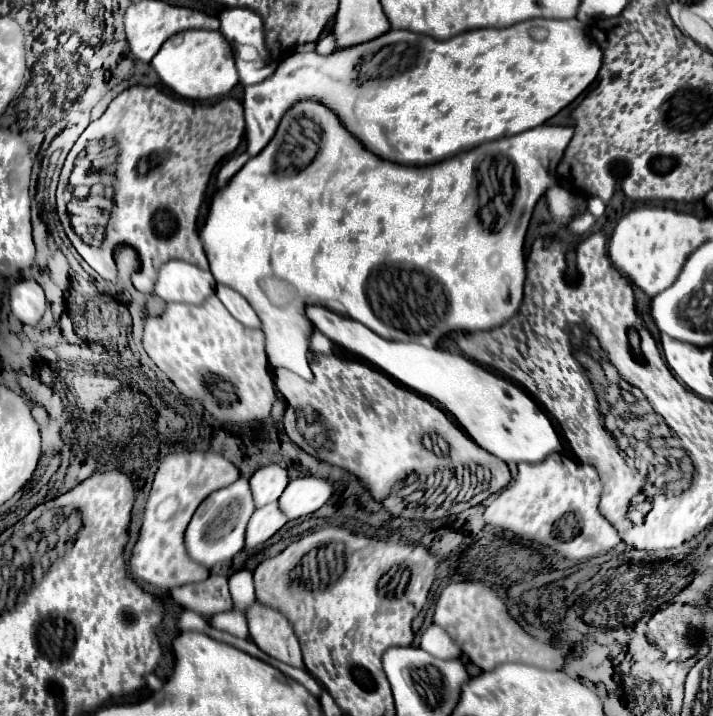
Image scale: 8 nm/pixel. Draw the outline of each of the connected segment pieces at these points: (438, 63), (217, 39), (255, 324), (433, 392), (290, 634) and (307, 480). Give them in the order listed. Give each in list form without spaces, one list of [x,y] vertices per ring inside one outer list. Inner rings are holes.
[[[573,18],[573,20],[527,20],[527,22],[521,22],[521,24],[509,26],[509,28],[489,28],[489,30],[487,28],[477,28],[477,30],[467,30],[463,34],[457,34],[457,36],[453,36],[449,40],[435,40],[435,38],[429,38],[429,36],[423,36],[423,34],[413,34],[413,32],[407,32],[407,30],[391,30],[383,38],[377,38],[377,40],[371,40],[371,42],[347,48],[347,50],[339,50],[339,52],[333,52],[333,54],[327,54],[327,56],[319,56],[317,52],[291,54],[289,58],[285,58],[279,64],[277,72],[271,78],[267,78],[261,84],[245,88],[243,108],[245,108],[245,122],[247,122],[247,154],[253,158],[269,144],[269,140],[273,138],[273,134],[275,134],[275,130],[277,130],[277,126],[281,122],[281,116],[295,102],[299,102],[299,100],[317,100],[317,102],[325,102],[325,106],[333,108],[335,114],[339,114],[341,122],[345,122],[345,126],[355,136],[359,136],[369,150],[375,150],[375,154],[383,156],[385,160],[391,160],[391,162],[397,162],[397,164],[405,164],[405,166],[433,164],[433,162],[451,158],[451,156],[455,156],[455,154],[459,154],[463,150],[471,150],[471,148],[475,148],[475,146],[479,146],[483,142],[499,140],[503,136],[513,136],[513,134],[531,130],[531,128],[547,122],[559,110],[563,110],[567,104],[571,104],[597,78],[597,72],[599,72],[601,64],[603,64],[603,52],[589,50],[589,38],[585,36],[585,28],[583,28],[583,24],[577,18]],[[535,26],[543,26],[543,28],[549,30],[545,40],[535,40],[529,34],[529,30],[535,28]]]
[[[185,30],[181,32],[179,44],[169,38],[163,44],[163,50],[159,50],[159,54],[155,54],[155,58],[151,60],[151,66],[175,94],[187,100],[219,98],[237,84],[233,50],[217,30]]]
[[[217,284],[217,298],[225,304],[225,308],[231,312],[231,316],[237,318],[243,326],[247,326],[247,328],[259,328],[261,326],[255,310],[239,292],[235,292],[223,284]]]
[[[307,306],[313,326],[319,326],[337,346],[367,360],[369,364],[395,378],[401,386],[441,404],[461,424],[461,428],[487,452],[511,462],[541,462],[553,452],[561,452],[559,434],[551,418],[539,404],[515,382],[501,378],[483,366],[471,362],[459,352],[425,348],[417,342],[385,340],[371,332],[367,326],[331,312],[323,306]]]
[[[255,600],[251,608],[245,610],[251,640],[273,658],[287,662],[291,666],[303,666],[297,636],[289,620],[275,608],[269,608]]]
[[[303,476],[289,482],[287,492],[279,498],[279,508],[287,514],[289,520],[313,514],[319,510],[331,496],[335,488],[329,480],[317,476]]]

